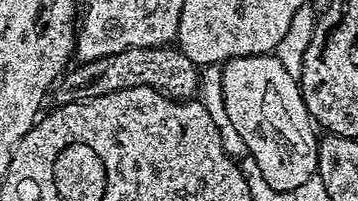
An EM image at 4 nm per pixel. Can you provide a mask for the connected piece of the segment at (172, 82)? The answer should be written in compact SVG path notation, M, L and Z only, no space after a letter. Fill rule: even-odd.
M149 46L148 48L128 48L100 60L81 62L63 73L52 90L52 102L55 107L67 102L83 102L96 96L108 96L108 92L120 92L124 88L152 88L165 98L190 100L199 93L199 67L188 60L182 51L170 46Z

